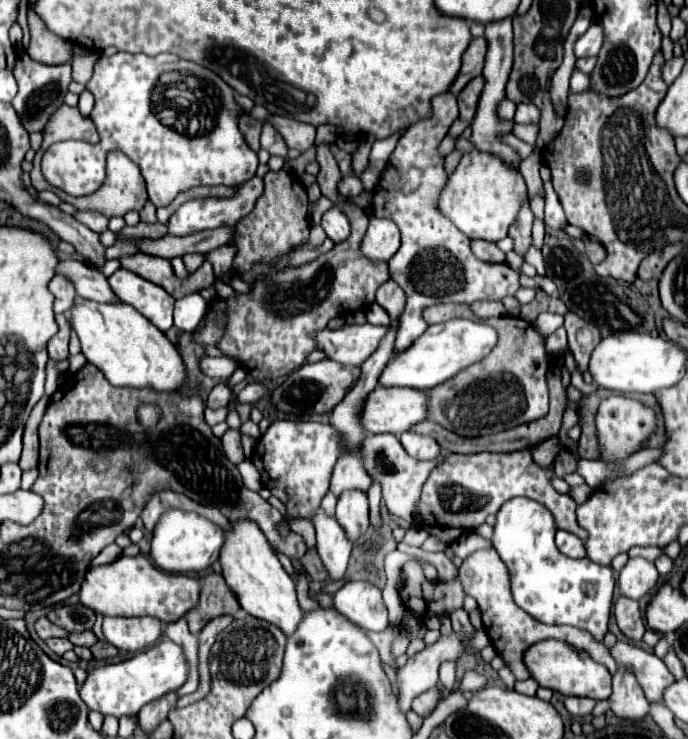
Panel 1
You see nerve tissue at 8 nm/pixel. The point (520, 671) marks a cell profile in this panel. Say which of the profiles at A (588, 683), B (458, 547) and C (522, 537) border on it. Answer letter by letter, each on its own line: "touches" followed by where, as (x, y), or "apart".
A: touches (567, 643)
B: touches (477, 549)
C: touches (527, 612)

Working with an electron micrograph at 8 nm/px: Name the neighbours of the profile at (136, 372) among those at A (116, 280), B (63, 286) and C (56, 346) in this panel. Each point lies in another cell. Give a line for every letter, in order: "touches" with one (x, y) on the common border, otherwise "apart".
A: touches (142, 315)
B: touches (72, 305)
C: touches (68, 321)

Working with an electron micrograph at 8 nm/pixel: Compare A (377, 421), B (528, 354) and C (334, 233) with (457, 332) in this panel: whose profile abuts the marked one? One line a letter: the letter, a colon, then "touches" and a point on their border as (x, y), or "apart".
A: touches (402, 386)
B: touches (478, 361)
C: apart

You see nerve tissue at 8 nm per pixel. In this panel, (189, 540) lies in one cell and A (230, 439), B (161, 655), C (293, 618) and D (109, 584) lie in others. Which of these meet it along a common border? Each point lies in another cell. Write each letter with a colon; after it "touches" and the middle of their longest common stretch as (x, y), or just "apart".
A: apart
B: apart
C: touches (222, 547)
D: touches (165, 570)

